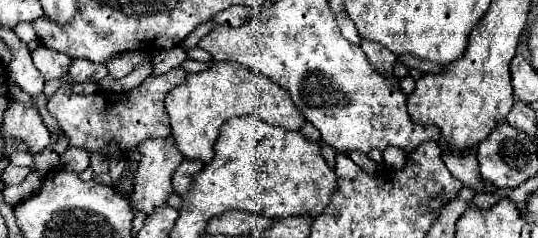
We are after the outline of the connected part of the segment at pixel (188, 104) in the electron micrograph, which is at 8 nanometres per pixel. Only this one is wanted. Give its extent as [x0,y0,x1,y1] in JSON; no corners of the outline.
[165,62,305,164]

